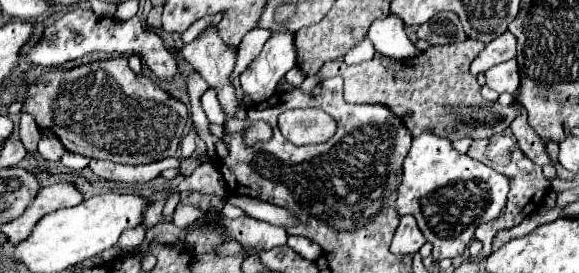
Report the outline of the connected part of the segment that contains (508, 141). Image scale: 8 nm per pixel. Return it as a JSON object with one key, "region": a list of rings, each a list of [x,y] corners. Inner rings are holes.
{"region":[[[506,130],[506,132],[500,134],[500,136],[486,138],[486,140],[474,140],[468,152],[472,152],[470,156],[472,156],[474,160],[480,160],[480,162],[484,162],[486,166],[494,168],[496,172],[506,174],[506,176],[512,178],[504,214],[502,214],[498,220],[494,220],[492,224],[482,224],[482,226],[476,230],[476,234],[474,234],[476,240],[480,240],[480,242],[484,244],[480,256],[488,256],[494,234],[496,234],[498,230],[502,230],[502,228],[518,226],[526,216],[530,216],[536,208],[540,208],[540,204],[544,204],[544,198],[546,198],[546,194],[548,194],[548,190],[550,190],[550,182],[544,178],[542,168],[540,168],[538,164],[534,164],[532,160],[528,160],[528,158],[522,154],[522,150],[518,148],[516,138],[510,134],[510,130]]]}

